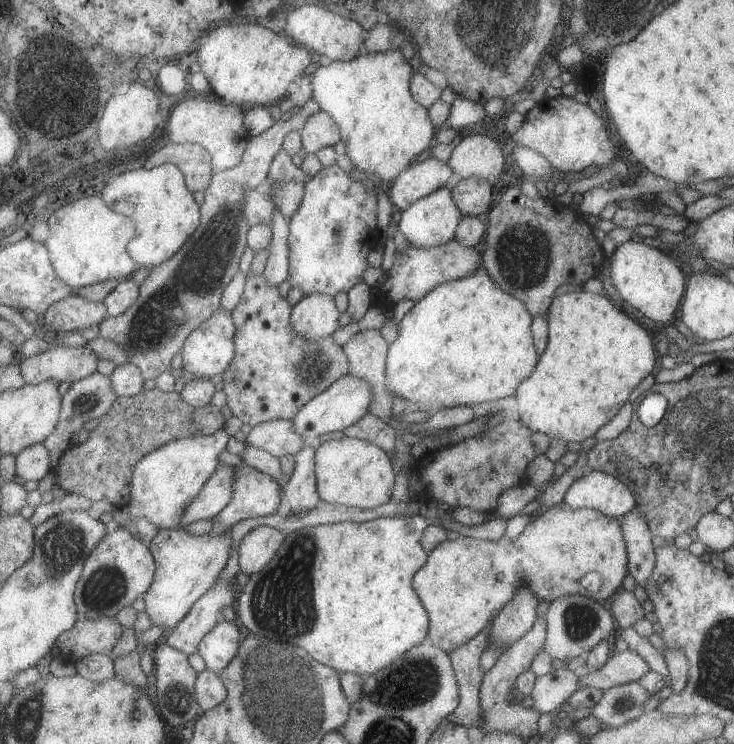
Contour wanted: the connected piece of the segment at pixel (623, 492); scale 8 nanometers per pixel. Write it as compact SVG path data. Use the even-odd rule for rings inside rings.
M596 470L575 480L563 501L572 509L588 507L612 518L624 516L637 506L629 482Z

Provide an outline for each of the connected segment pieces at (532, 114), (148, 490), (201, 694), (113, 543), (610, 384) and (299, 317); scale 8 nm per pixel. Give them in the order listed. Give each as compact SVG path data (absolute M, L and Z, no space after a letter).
M558 95L554 98L544 97L534 103L532 109L525 115L523 126L516 132L508 135L508 140L514 144L539 152L547 158L560 172L582 172L587 166L595 165L597 169L610 164L618 149L608 138L606 132L607 120L598 117L590 105L580 104L573 97Z
M222 429L213 435L198 435L171 442L145 456L134 472L131 513L135 517L148 519L160 531L185 527L187 509L222 466L220 454L229 448L232 437L228 430Z
M207 667L199 674L197 695L201 707L209 711L229 699L229 688L221 677L221 673Z
M114 525L86 563L76 594L80 617L95 621L118 618L122 610L151 591L157 579L157 568L153 549L126 527Z
M606 291L573 292L555 296L547 312L549 338L534 372L523 380L514 394L520 420L533 432L543 432L564 442L586 440L612 420L626 404L631 390L656 368L656 352L651 335L624 312L624 306Z
M316 293L304 297L293 308L293 325L298 334L319 341L338 332L342 315L335 297Z

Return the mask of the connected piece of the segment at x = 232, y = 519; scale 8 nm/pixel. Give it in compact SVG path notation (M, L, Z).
M248 464L238 470L234 500L217 516L224 529L232 528L246 518L278 514L284 500L285 486L274 476Z

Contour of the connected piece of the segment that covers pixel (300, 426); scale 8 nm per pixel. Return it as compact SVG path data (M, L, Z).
M350 373L343 376L337 383L334 383L328 391L324 391L317 396L312 402L309 402L300 414L294 418L297 429L302 436L314 438L322 436L335 430L346 430L352 424L360 422L366 418L373 407L375 401L375 392L373 386L366 380Z

